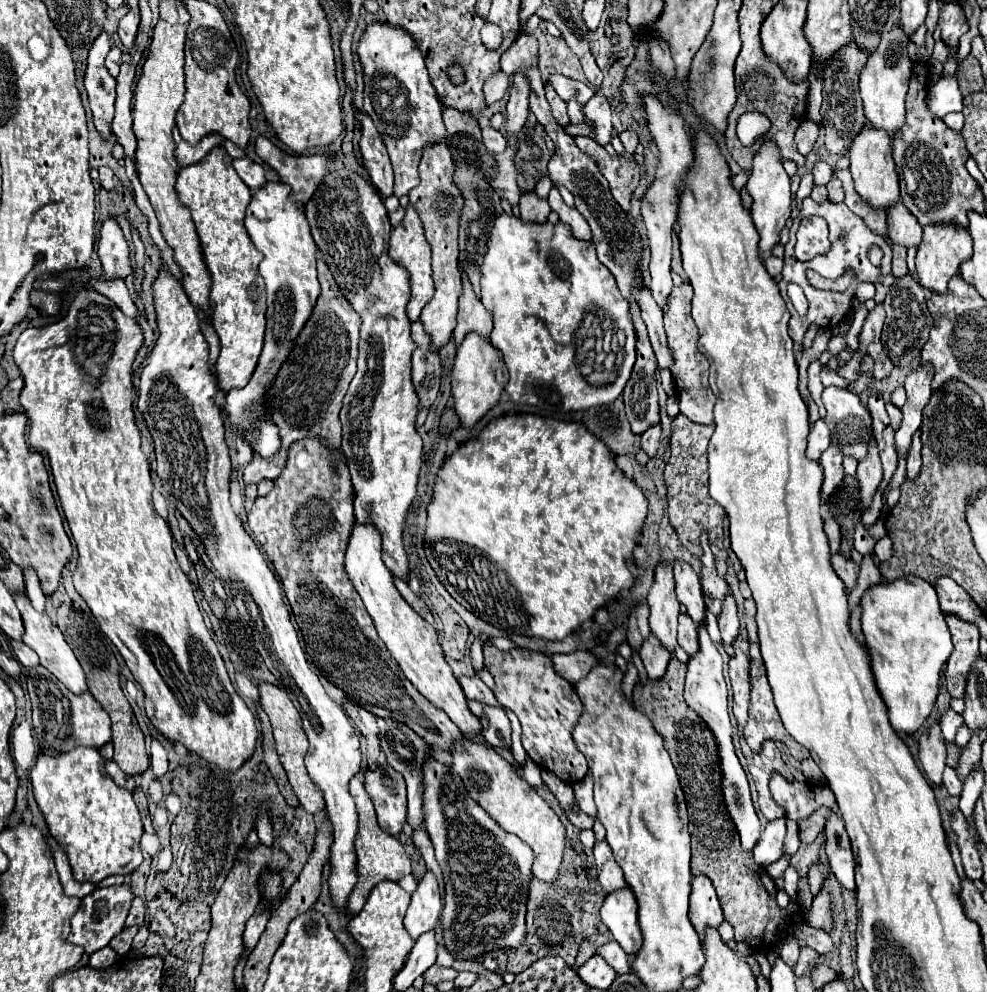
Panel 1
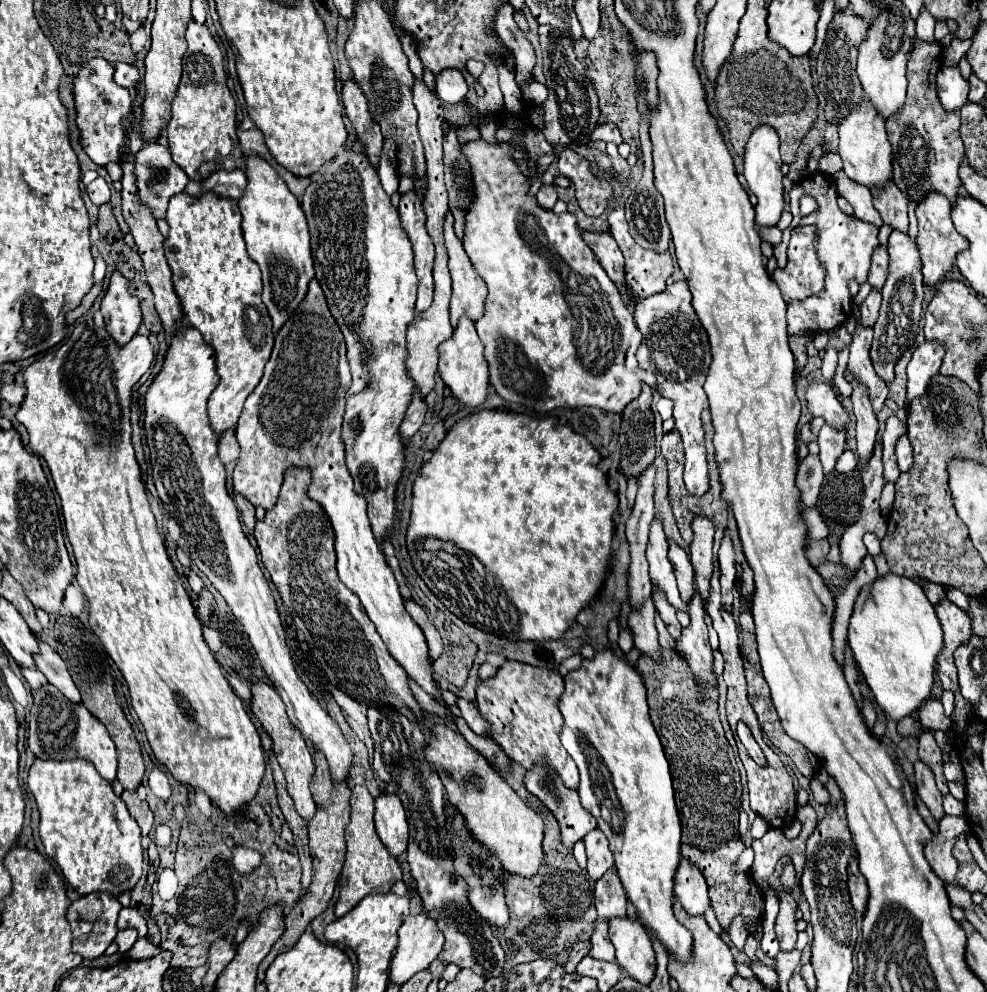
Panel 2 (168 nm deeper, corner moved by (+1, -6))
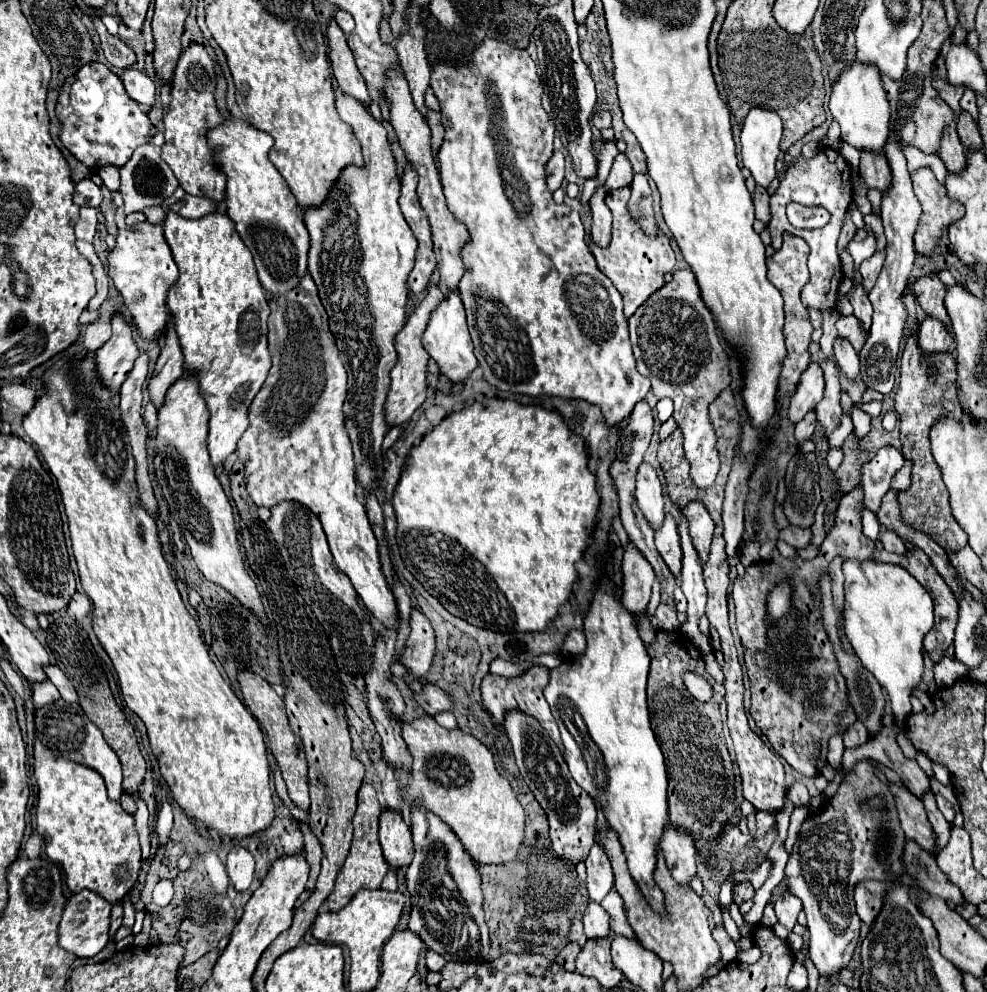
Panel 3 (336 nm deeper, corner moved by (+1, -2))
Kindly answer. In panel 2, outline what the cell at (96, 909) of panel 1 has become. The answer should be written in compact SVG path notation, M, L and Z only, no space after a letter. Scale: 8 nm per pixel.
M92 892L80 896L68 908L68 922L72 926L72 952L80 954L82 958L98 958L116 938L116 920L122 910L122 904L108 896L108 892Z

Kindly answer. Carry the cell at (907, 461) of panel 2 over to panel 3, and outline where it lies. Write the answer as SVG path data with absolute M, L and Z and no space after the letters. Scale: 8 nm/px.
M884 446L876 452L876 456L870 462L862 466L862 476L858 482L864 490L862 506L870 508L872 512L878 512L876 508L880 506L886 490L890 489L890 480L902 468L902 464L902 452L894 446Z

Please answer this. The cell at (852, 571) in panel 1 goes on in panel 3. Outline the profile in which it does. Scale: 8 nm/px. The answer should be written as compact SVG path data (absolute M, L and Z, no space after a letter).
M786 526L780 530L780 540L790 544L792 548L806 548L810 544L810 538L812 538L812 532L802 530L798 526Z

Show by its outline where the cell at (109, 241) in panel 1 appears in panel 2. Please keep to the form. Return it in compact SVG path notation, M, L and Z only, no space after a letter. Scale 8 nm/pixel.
M114 270L100 310L108 324L108 332L118 344L126 344L136 334L142 322L138 304L138 298L130 292L130 280L120 270Z

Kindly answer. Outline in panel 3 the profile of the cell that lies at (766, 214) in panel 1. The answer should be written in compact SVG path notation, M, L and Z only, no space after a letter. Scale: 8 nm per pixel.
M752 108L748 112L748 116L742 122L742 134L740 134L740 142L742 142L742 162L744 166L752 172L754 180L768 188L770 182L776 178L776 158L778 158L778 144L782 138L782 120L780 116L776 116L776 112L772 110L764 110L764 108Z

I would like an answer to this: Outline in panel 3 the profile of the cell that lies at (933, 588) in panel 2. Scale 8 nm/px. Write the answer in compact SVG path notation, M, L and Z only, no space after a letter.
M892 530L882 532L882 534L878 536L878 540L882 542L884 550L888 550L888 552L896 552L896 554L904 554L904 552L906 552L904 542L902 542L900 536L896 536L896 532L892 532Z

